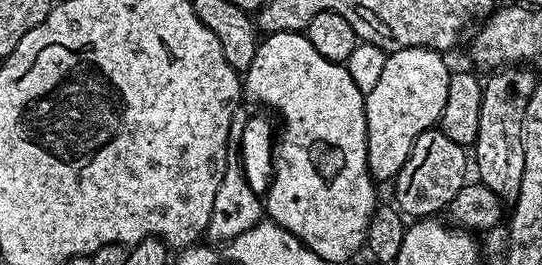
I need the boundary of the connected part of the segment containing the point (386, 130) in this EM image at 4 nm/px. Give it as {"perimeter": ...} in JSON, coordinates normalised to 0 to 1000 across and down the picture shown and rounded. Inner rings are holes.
{"perimeter":[[[758,177],[721,196],[690,336],[675,347],[675,608],[688,679],[729,679],[742,623],[749,623],[749,592],[756,592],[756,562],[764,562],[764,532],[810,468],[815,411],[823,396],[823,336],[830,336],[830,249],[819,223],[825,219],[814,196],[795,192],[792,177]]]}

